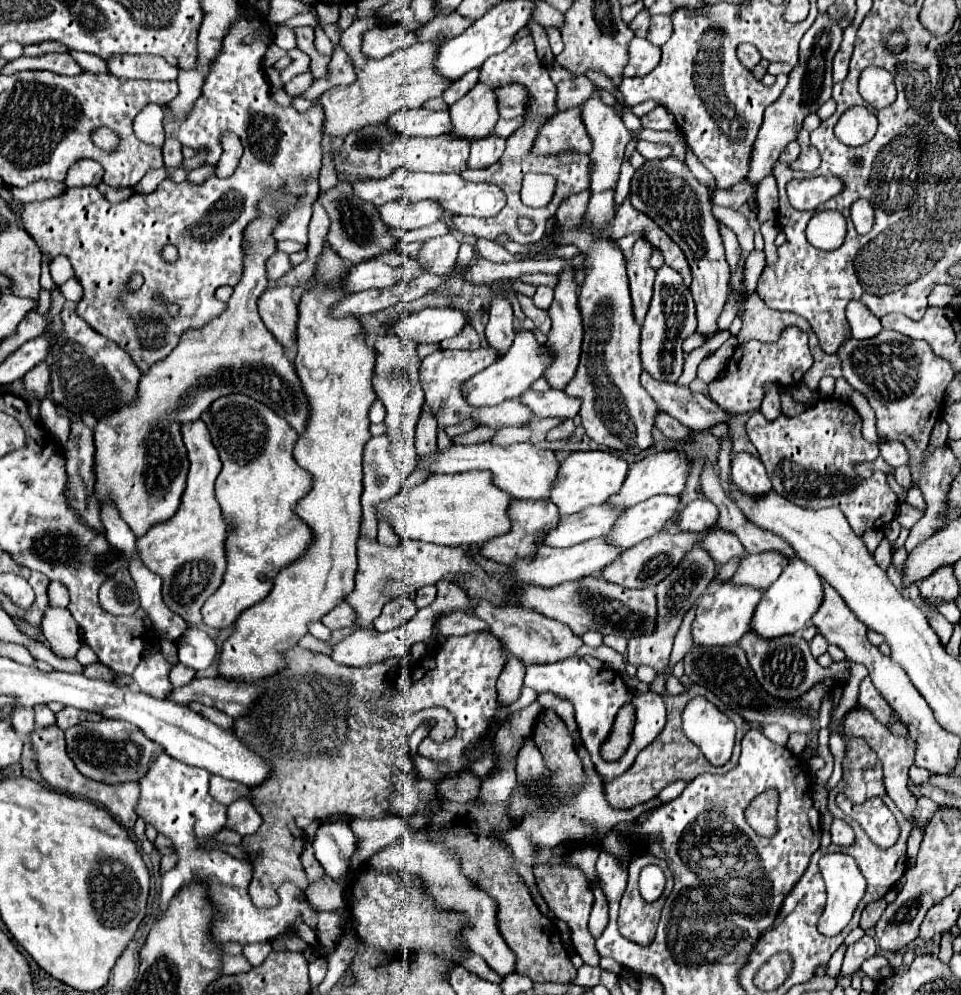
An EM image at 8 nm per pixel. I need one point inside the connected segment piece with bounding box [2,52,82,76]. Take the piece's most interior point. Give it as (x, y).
(60, 63)

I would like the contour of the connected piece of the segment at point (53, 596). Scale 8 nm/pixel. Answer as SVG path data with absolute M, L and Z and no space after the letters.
M50 582L48 596L50 596L50 606L62 606L62 608L66 608L70 604L70 596L66 592L66 586L62 586L58 582Z

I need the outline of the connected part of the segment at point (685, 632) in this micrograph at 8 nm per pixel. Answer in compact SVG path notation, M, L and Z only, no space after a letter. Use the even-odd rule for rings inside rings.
M692 606L692 608L686 612L686 616L682 618L682 626L680 626L680 630L678 630L678 634L675 636L670 655L670 672L672 672L672 666L674 666L676 662L682 661L688 653L688 650L693 646L692 620L694 620L694 612L696 612L696 606Z

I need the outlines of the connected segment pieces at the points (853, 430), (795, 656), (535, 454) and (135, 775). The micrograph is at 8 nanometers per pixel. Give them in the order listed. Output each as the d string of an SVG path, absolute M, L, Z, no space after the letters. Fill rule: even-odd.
M820 398L808 410L804 410L804 414L798 414L798 416L780 414L772 422L766 420L762 412L756 412L746 422L746 432L748 432L750 442L760 452L760 460L764 462L766 472L772 480L772 488L780 496L784 496L786 500L790 500L802 508L812 508L812 510L818 510L824 506L836 506L844 512L852 530L858 536L862 536L870 528L882 528L896 516L898 496L890 490L890 486L886 482L886 474L874 474L870 480L860 480L854 474L852 464L860 462L860 460L874 460L878 456L878 446L870 444L862 438L860 414L850 404L846 404L846 402L840 404L840 402L842 400L838 400L838 404L834 404L834 398Z
M750 630L740 638L738 648L742 648L746 652L748 662L752 666L758 682L762 684L762 688L766 688L766 692L770 692L772 696L778 696L782 700L792 700L794 696L802 696L802 692L806 692L816 682L834 678L840 672L850 668L850 660L846 660L846 658L842 662L832 662L828 668L822 668L816 662L816 658L812 656L808 642L804 638L800 638L798 634L764 640L762 636L758 636L756 632Z
M482 442L482 444L474 444L474 446L452 446L446 452L436 452L434 456L420 460L420 468L430 468L436 474L488 470L494 474L496 484L500 484L502 490L510 492L510 496L524 498L524 500L548 500L550 490L554 488L554 482L558 478L560 462L552 450L536 448L528 442L512 444L508 448L500 448L500 446Z
M102 718L98 722L84 720L82 724L68 728L64 736L68 746L68 756L72 758L78 772L84 774L86 778L106 784L140 780L148 772L156 756L162 752L160 744L154 744L142 734L138 726L124 720L110 720L110 718Z

